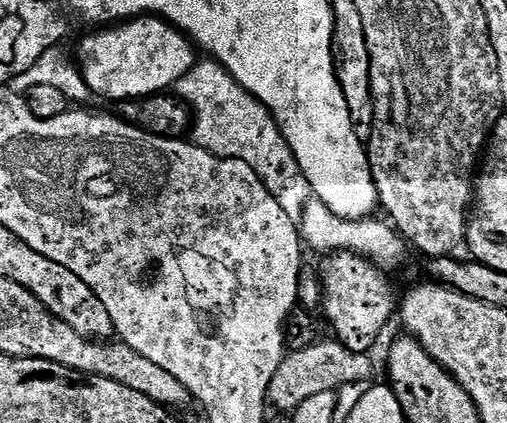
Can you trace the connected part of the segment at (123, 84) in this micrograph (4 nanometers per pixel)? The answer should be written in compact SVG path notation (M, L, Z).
M138 16L135 20L125 20L115 26L89 31L85 36L88 37L80 44L78 63L80 72L86 78L86 86L90 86L97 97L105 96L115 102L140 100L144 96L167 93L198 63L198 52L192 41L159 16Z

